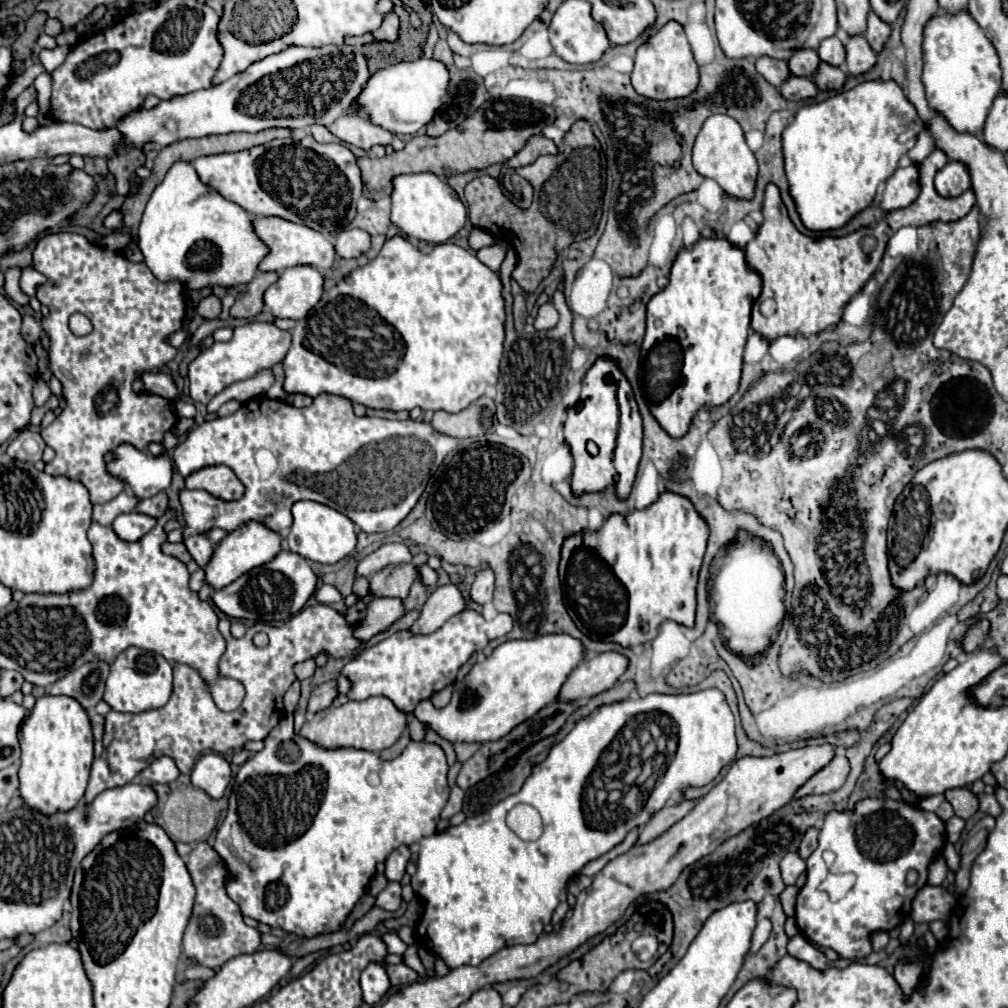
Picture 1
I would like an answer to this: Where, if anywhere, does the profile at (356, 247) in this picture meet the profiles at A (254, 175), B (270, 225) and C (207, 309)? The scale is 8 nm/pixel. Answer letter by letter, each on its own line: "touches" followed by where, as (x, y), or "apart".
A: touches (339, 231)
B: touches (333, 246)
C: apart

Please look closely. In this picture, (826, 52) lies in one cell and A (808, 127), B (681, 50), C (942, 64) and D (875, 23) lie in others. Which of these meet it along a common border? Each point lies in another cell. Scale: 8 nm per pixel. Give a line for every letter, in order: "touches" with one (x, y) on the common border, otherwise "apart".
A: apart
B: apart
C: apart
D: apart

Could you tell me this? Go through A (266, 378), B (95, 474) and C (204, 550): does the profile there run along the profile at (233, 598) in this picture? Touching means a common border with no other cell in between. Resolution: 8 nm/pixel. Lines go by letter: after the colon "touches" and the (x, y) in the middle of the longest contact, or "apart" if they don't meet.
A: apart
B: apart
C: apart

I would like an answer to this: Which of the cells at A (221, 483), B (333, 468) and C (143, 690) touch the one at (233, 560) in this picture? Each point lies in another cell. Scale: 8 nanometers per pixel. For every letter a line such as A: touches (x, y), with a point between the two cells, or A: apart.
A: apart
B: touches (253, 521)
C: apart

